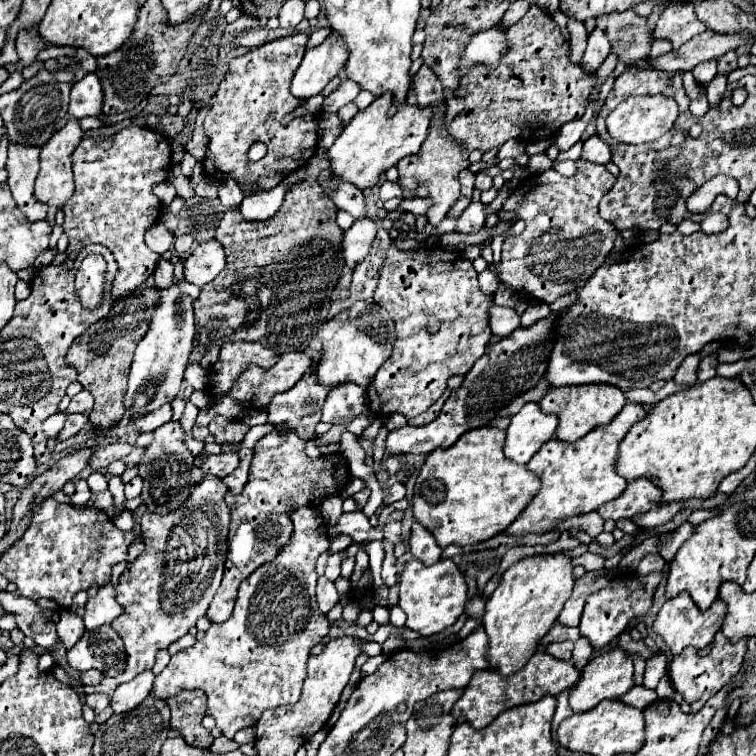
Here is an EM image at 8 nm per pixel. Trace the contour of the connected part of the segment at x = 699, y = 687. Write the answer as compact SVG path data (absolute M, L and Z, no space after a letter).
M718 631L716 637L714 637L714 647L712 647L712 651L706 657L698 655L694 647L688 647L680 655L672 657L672 663L668 667L668 677L670 677L672 685L674 685L674 689L678 693L682 693L684 699L690 703L692 713L696 713L696 711L700 711L706 705L706 701L714 693L718 693L740 671L744 655L746 655L746 639L740 639L738 643L730 643Z

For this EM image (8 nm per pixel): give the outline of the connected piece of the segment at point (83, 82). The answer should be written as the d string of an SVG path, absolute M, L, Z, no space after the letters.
M88 73L80 81L74 83L72 93L70 93L70 109L66 117L58 121L56 131L66 124L68 116L74 115L76 119L90 117L90 115L96 117L100 109L102 109L102 87L100 87L98 77L94 73Z

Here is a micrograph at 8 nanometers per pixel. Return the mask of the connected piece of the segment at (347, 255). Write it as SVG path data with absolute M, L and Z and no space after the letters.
M370 217L358 219L358 221L344 233L344 259L346 259L348 265L360 263L360 261L368 255L376 233L378 233L378 225L376 225L376 221L370 219Z

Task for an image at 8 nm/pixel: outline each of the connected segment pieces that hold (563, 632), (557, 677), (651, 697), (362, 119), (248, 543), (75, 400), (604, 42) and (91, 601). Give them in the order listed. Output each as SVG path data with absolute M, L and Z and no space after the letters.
M556 623L556 625L550 629L550 633L540 641L540 647L544 649L546 645L550 645L550 643L554 643L554 641L578 641L578 639L580 639L578 627L564 629L564 627L560 627L560 623Z
M536 651L524 669L520 669L518 673L514 673L506 679L500 677L496 671L488 671L488 669L476 673L472 677L472 681L468 683L468 687L464 689L462 697L456 701L456 705L452 709L452 717L456 717L456 719L464 717L474 729L482 729L488 723L492 723L502 711L540 701L546 695L556 697L558 693L574 687L578 683L578 679L580 679L580 673L576 671L576 667L570 661L558 661L552 655L548 655L546 651Z
M634 686L628 693L624 693L620 697L626 705L632 705L632 707L638 707L638 709L644 709L646 705L650 705L652 701L657 701L658 696L655 691L647 689L642 686Z
M384 93L384 97L378 97L376 101L370 103L370 107L358 111L352 117L352 121L344 127L336 143L328 149L330 171L334 177L352 183L358 189L372 189L378 185L380 177L400 159L420 151L420 145L428 135L432 107L420 109L416 105L404 103L400 105L400 113L396 113L396 117L388 117L390 107L392 107L392 97Z
M272 431L256 443L246 487L240 495L226 495L226 503L232 509L232 523L224 579L206 611L206 617L212 623L224 623L232 615L240 581L244 581L262 563L272 561L272 557L276 557L276 553L280 553L284 547L284 541L288 541L292 535L292 521L288 519L288 497L292 495L292 501L300 501L300 505L304 505L304 501L310 501L310 497L338 493L346 481L348 467L342 463L340 455L310 459L304 453L304 441L296 433L282 435Z
M82 389L78 395L72 397L66 413L90 413L92 411L92 405L94 405L92 393L88 393L86 389Z
M594 29L588 35L588 47L586 53L580 61L580 67L584 69L584 73L596 73L598 67L604 63L604 59L610 53L610 41L608 37L604 37L602 29Z
M104 583L94 597L88 597L86 601L86 613L84 613L84 623L86 629L92 631L100 625L112 623L120 615L120 605L114 599L114 587L112 583Z

